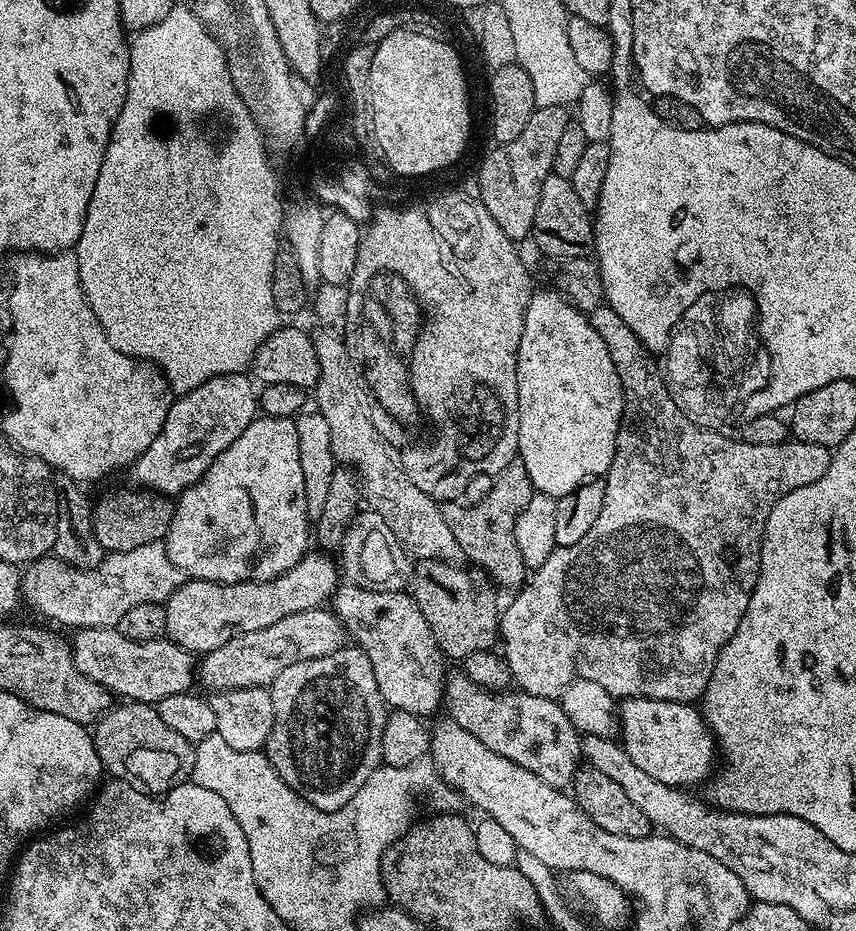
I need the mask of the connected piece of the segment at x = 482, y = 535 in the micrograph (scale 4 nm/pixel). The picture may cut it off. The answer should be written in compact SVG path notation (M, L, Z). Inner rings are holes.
M518 458L496 473L491 484L492 489L469 508L463 508L460 502L445 503L443 509L446 526L450 526L450 531L453 532L458 546L462 546L465 557L469 561L472 559L493 585L501 589L504 587L519 590L526 583L526 569L522 554L518 554L518 546L514 542L514 526L516 516L526 510L526 502L530 502L534 489L526 474L526 466Z

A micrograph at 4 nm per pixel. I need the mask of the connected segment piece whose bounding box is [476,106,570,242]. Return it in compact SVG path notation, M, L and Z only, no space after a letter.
M546 106L530 114L526 130L514 138L514 142L496 144L484 156L476 172L476 184L480 187L478 199L485 210L498 222L502 234L513 242L528 240L534 226L534 210L538 210L538 194L542 194L542 182L553 175L554 150L558 150L558 138L562 138L570 122L568 108Z

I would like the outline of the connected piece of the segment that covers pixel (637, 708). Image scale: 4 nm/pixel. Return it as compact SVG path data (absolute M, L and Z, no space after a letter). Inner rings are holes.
M641 696L621 699L618 704L618 736L626 754L630 754L631 760L644 773L675 788L700 784L704 779L707 781L713 771L712 759L718 756L716 741L701 709L691 703L679 704Z

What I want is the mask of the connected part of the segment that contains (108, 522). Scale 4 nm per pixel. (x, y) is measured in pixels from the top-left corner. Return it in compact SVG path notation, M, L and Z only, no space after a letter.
M151 490L136 492L112 492L102 500L96 500L92 521L94 534L105 553L135 550L138 546L158 544L170 530L173 501Z

